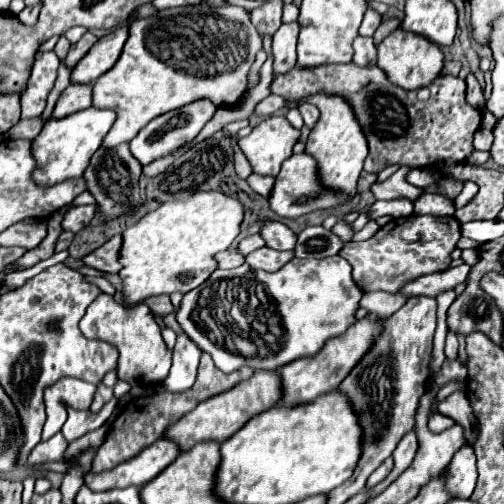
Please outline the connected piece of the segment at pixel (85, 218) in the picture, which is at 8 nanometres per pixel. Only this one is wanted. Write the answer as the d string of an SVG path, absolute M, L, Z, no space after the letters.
M72 206L62 220L62 228L70 230L70 232L80 232L84 226L90 224L90 220L94 218L96 206Z

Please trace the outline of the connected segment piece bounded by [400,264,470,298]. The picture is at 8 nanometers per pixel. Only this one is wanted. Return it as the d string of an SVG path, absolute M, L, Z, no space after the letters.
M460 264L460 266L444 270L444 272L418 276L418 278L406 282L400 288L400 294L406 296L406 298L410 298L410 296L438 296L442 290L450 290L458 282L464 282L468 272L470 272L470 266L468 264Z

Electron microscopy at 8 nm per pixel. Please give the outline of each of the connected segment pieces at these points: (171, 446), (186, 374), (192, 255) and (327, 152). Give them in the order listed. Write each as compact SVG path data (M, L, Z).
M158 440L152 446L144 448L134 458L126 460L124 464L114 466L106 472L88 472L84 478L84 484L92 490L112 490L112 488L126 488L126 486L138 486L142 488L152 478L156 478L162 468L166 468L170 462L176 460L180 454L178 446L168 440Z
M180 334L176 340L176 346L174 346L174 352L178 352L178 354L174 356L170 374L162 380L158 390L184 392L184 390L192 388L192 384L196 380L196 368L198 368L202 350L196 344L192 344L192 340L188 340L188 336Z
M196 192L188 200L170 200L162 204L154 212L148 212L138 224L130 226L122 234L122 248L118 262L122 264L120 278L122 278L122 300L124 308L134 308L142 304L146 298L172 294L172 292L190 292L198 288L208 276L216 270L214 254L226 250L240 232L242 222L242 204L222 192Z
M310 96L304 102L316 104L320 108L320 118L306 144L306 154L310 154L318 164L320 184L330 192L340 192L354 198L358 194L358 176L362 172L364 158L368 156L368 144L364 140L364 134L360 132L360 126L356 124L356 118L352 116L352 108L348 108L348 104L340 100L340 96Z

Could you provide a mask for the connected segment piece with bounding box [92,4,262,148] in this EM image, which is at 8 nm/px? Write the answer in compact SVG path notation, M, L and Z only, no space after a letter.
M240 6L168 8L160 10L158 16L130 22L130 36L116 68L94 82L92 106L116 112L116 122L102 146L116 148L130 142L152 118L200 98L210 98L220 108L236 104L248 90L248 68L260 48L260 34Z

